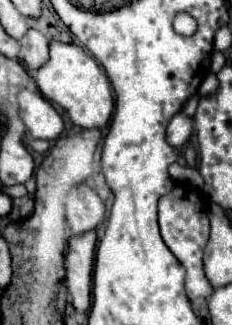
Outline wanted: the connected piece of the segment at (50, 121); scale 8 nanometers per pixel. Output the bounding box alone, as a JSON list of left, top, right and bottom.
[19,90,63,140]

